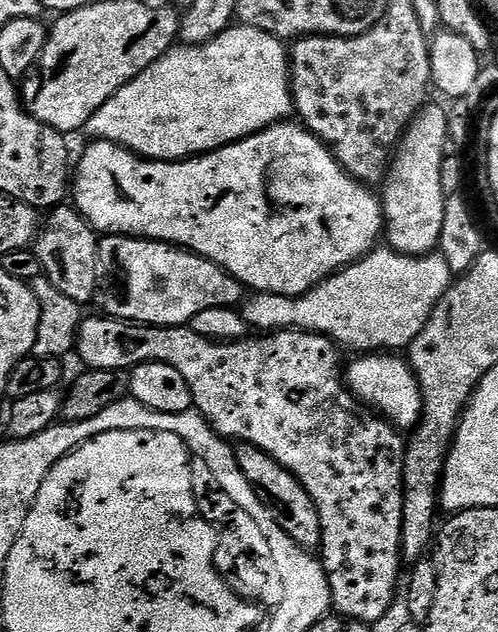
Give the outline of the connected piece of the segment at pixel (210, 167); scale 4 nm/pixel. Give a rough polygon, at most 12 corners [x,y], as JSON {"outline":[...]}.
{"outline":[[291,120],[157,162],[95,140],[73,205],[296,298],[383,203]]}

